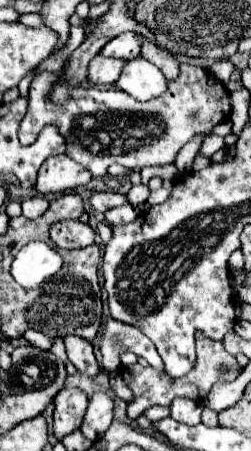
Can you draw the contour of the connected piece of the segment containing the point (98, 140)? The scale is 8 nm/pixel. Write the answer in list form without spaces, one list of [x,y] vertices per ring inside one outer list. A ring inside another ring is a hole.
[[[181,63],[181,77],[169,81],[165,95],[145,103],[135,101],[121,89],[105,91],[77,85],[77,89],[69,93],[69,101],[57,105],[49,101],[49,89],[53,89],[53,81],[57,81],[61,73],[63,67],[57,73],[35,69],[29,87],[29,109],[19,125],[19,141],[21,145],[31,145],[45,125],[55,123],[67,141],[67,155],[85,165],[93,177],[107,175],[111,163],[119,163],[127,169],[175,163],[179,149],[191,141],[193,135],[209,135],[211,129],[231,113],[229,91],[211,73],[187,63]]]

